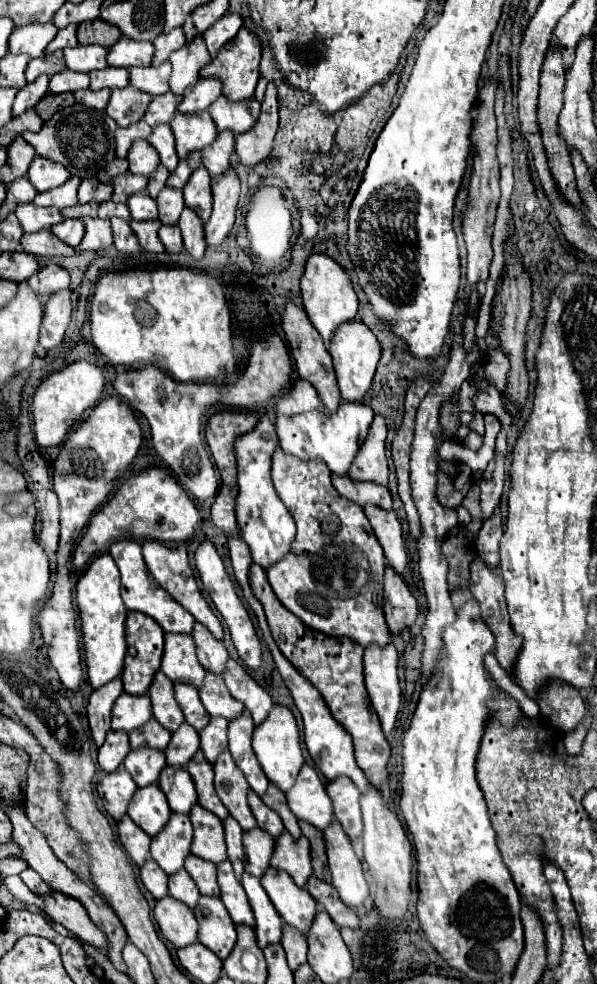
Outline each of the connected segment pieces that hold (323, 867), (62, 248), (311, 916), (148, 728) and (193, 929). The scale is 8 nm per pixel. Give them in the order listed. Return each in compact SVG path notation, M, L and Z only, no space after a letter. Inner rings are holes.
M299 822L301 832L309 838L311 842L311 858L313 858L313 874L319 880L329 882L329 870L327 870L327 854L325 854L325 840L323 840L323 832L319 832L317 828L313 828L307 822Z
M41 230L41 232L35 232L35 234L23 234L21 246L27 254L33 254L33 256L45 256L45 258L75 256L75 250L71 246L63 244L49 230Z
M269 868L265 872L261 884L283 922L301 930L301 934L307 934L317 914L317 902L309 896L309 892L305 892L305 888L299 888L289 874L275 868Z
M151 718L147 724L137 728L135 732L129 732L131 748L153 748L153 750L165 750L171 740L171 732L165 730L155 718Z
M165 896L157 900L153 914L163 936L177 948L185 948L197 942L199 924L195 920L193 910L185 904L179 904L175 898Z

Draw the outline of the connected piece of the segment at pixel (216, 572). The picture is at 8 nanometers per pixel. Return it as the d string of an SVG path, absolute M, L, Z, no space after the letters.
M205 540L205 542L197 548L197 552L195 552L195 566L197 566L199 578L201 578L201 582L203 582L203 588L207 590L207 594L209 594L209 598L213 600L215 608L219 610L219 614L223 616L223 620L225 620L227 626L229 626L229 632L231 632L233 644L235 644L235 648L237 648L237 652L239 652L239 658L241 658L251 670L257 670L257 668L261 666L261 644L259 644L259 638L257 638L257 634L255 634L255 628L253 628L253 624L251 624L251 618L249 618L245 606L241 604L241 600L239 600L239 596L237 596L237 592L235 592L235 586L233 586L229 574L225 572L225 566L223 566L223 562L221 562L221 558L219 558L215 546L213 546L209 540Z

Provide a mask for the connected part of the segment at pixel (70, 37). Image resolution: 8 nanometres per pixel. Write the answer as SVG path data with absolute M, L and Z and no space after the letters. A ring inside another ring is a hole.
M69 24L65 30L59 30L59 34L51 40L51 44L47 46L47 54L53 54L55 50L59 50L59 48L67 48L67 46L77 46L77 36L75 36L75 32L77 32L77 26L75 24Z

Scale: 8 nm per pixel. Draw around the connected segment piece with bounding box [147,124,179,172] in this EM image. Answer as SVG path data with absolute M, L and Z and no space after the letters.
M159 124L157 128L153 128L153 134L147 138L147 142L157 150L161 164L173 172L179 164L177 152L175 152L175 140L173 140L173 132L169 124Z

